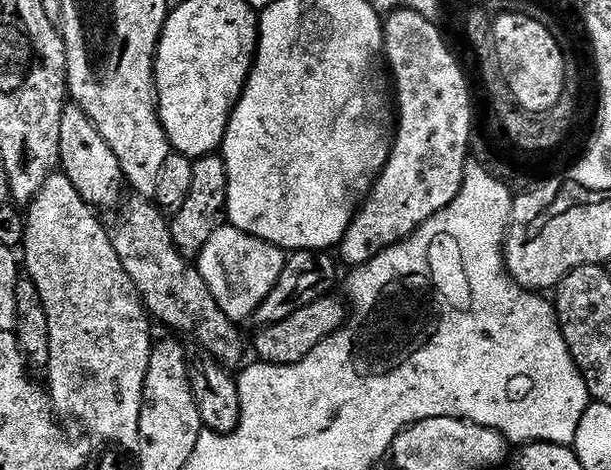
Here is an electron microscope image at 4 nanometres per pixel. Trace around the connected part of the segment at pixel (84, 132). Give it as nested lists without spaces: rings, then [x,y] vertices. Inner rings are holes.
[[[68,103],[63,109],[59,164],[61,171],[71,180],[73,187],[77,187],[81,199],[85,199],[88,205],[100,210],[111,209],[124,200],[125,178],[121,171],[121,163],[117,155],[113,155],[109,143],[105,143],[101,131],[97,131],[93,119],[85,115],[81,105]]]

